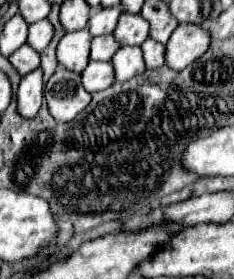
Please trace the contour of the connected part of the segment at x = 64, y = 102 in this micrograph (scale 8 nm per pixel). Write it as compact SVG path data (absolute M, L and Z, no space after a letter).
M59 66L45 84L45 100L57 122L71 122L91 102L91 94L85 92L81 74Z

